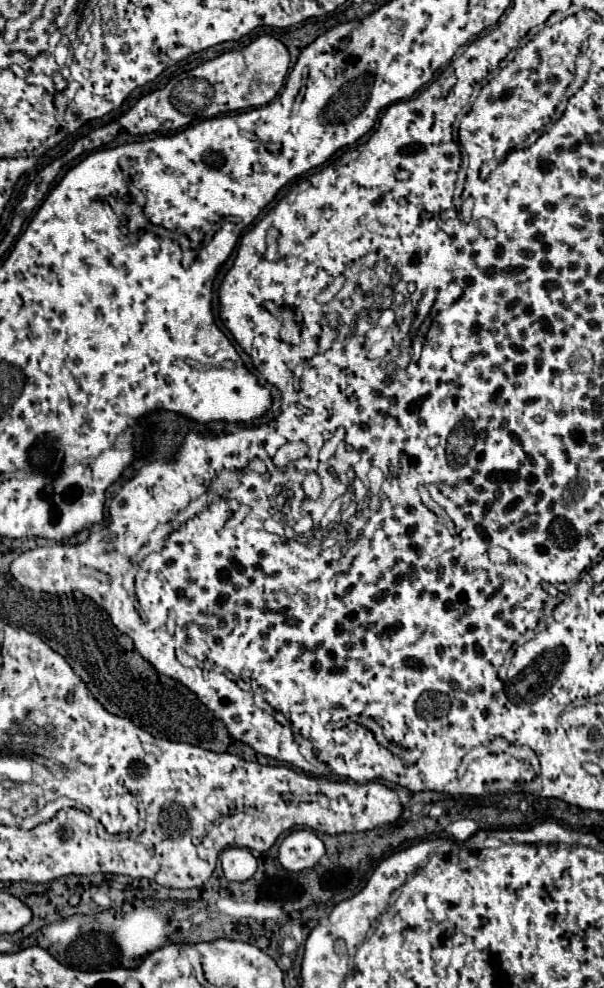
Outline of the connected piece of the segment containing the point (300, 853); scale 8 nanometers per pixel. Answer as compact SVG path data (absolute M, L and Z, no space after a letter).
M297 829L287 835L279 847L279 861L289 871L303 871L319 863L325 847L313 831Z

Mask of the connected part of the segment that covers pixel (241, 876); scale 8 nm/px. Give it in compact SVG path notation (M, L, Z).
M229 847L221 853L221 867L229 881L247 881L257 871L257 859L247 848Z

